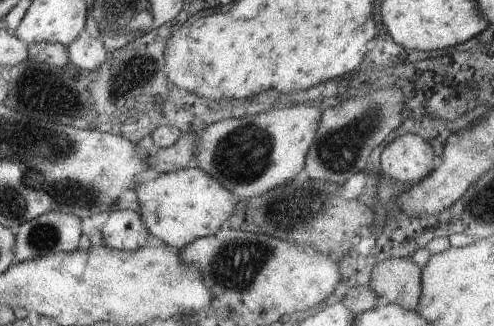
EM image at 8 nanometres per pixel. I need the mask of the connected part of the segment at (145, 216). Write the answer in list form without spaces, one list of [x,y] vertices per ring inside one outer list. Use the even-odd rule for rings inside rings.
[[[182,168],[162,173],[153,180],[135,185],[141,218],[152,236],[182,250],[198,238],[214,235],[226,226],[236,207],[236,196],[202,168]]]

